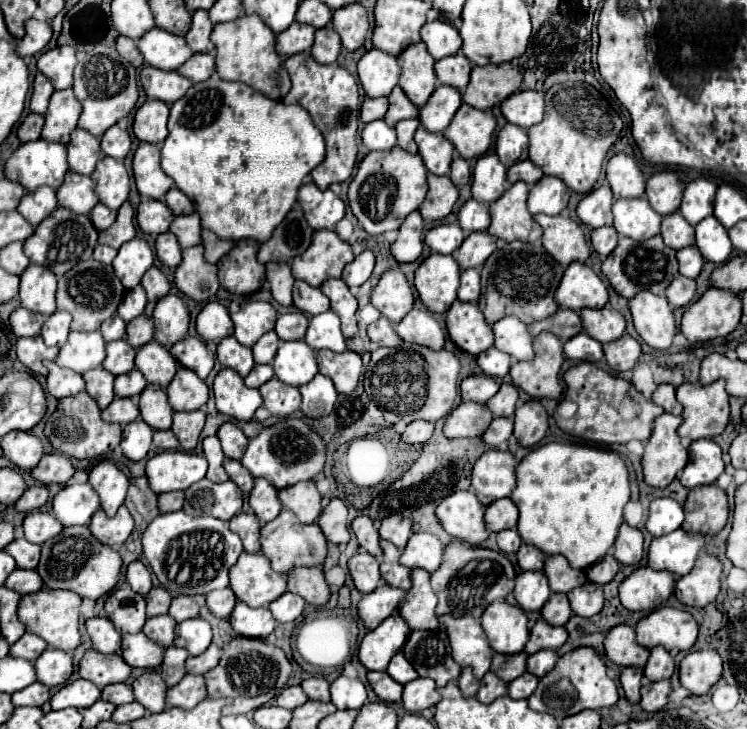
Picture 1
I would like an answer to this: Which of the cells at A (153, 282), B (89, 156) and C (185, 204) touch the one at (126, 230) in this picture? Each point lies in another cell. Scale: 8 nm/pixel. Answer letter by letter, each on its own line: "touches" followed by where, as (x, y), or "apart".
A: apart
B: apart
C: apart

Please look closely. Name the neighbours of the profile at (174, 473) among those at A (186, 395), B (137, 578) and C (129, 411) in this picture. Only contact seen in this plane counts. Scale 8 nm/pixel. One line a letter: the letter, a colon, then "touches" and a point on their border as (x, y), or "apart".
A: apart
B: apart
C: apart

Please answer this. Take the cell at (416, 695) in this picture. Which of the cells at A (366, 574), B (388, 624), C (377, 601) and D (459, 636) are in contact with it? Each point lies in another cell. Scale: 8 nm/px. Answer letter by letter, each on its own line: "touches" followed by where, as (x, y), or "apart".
A: apart
B: apart
C: apart
D: apart

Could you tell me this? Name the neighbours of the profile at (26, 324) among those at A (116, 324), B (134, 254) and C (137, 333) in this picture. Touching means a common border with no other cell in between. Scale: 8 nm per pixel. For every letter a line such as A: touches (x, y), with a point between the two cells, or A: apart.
A: apart
B: apart
C: apart

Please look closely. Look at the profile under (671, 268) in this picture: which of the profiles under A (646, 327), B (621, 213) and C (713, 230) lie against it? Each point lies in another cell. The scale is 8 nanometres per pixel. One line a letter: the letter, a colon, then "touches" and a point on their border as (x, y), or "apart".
A: touches (648, 291)
B: touches (637, 239)
C: apart

